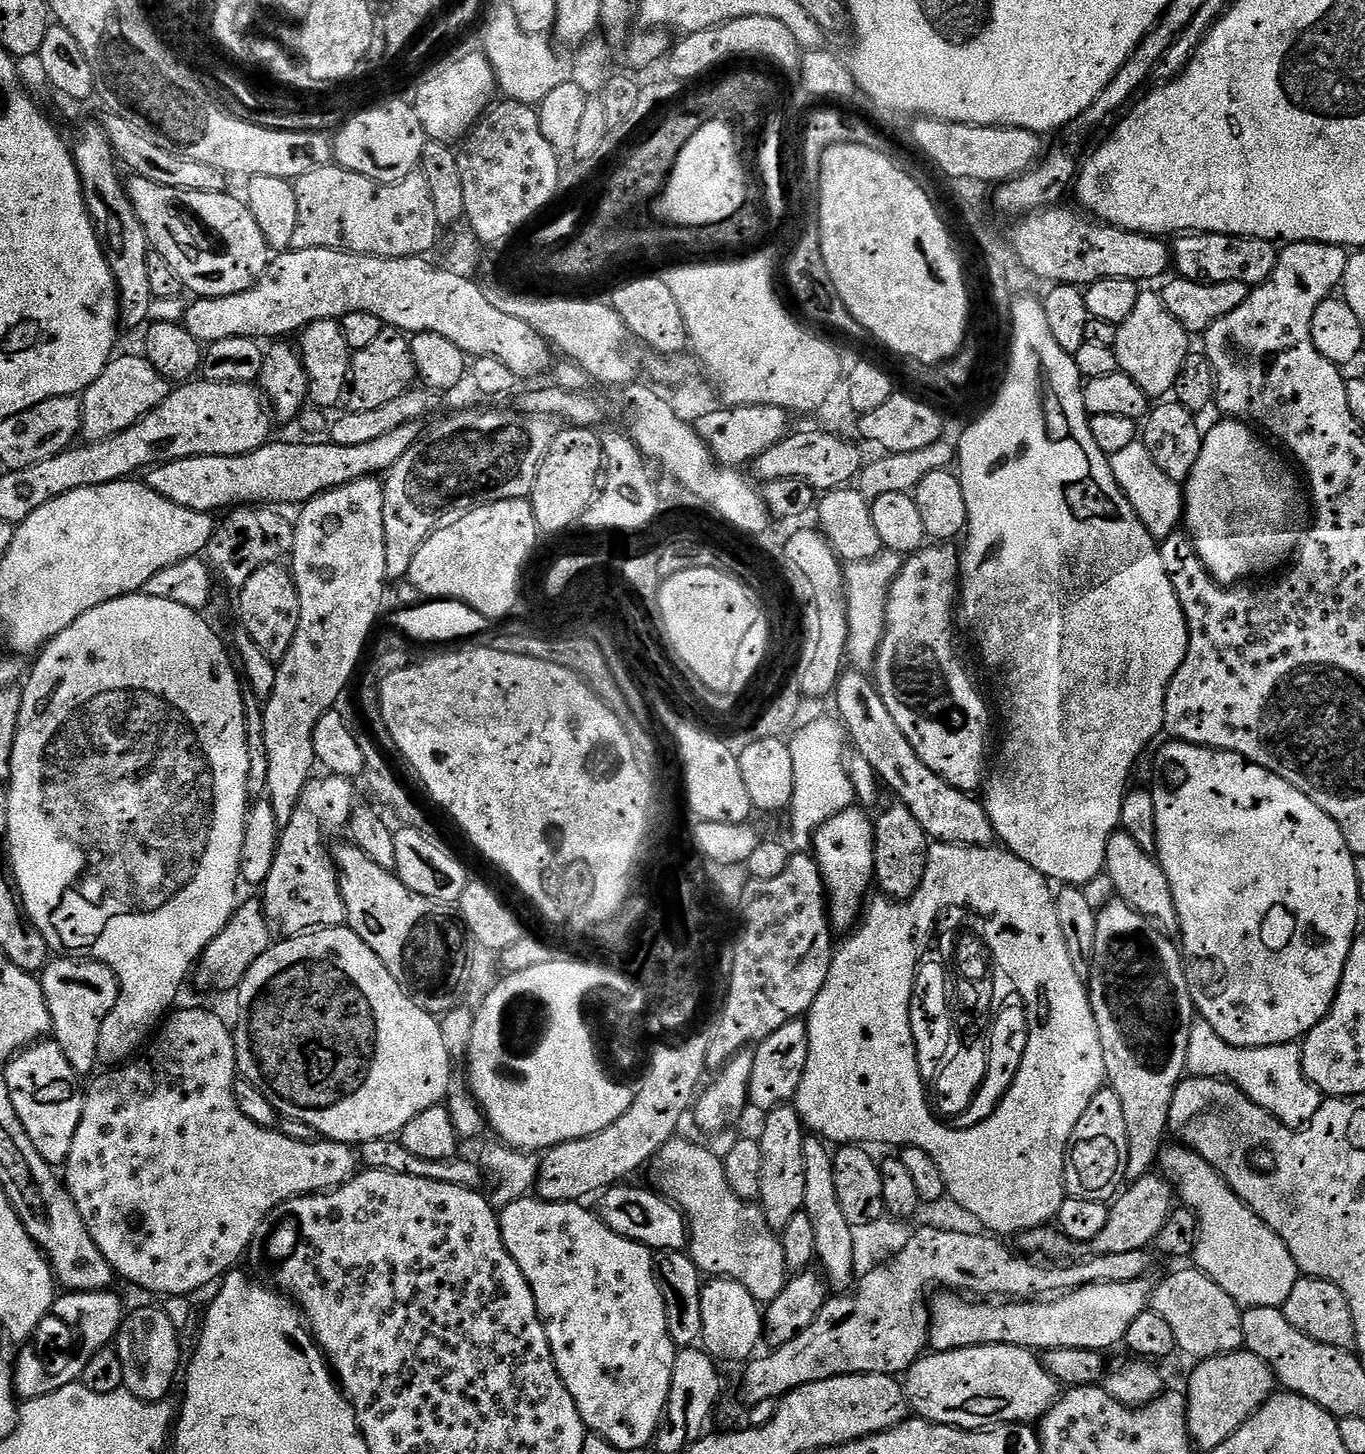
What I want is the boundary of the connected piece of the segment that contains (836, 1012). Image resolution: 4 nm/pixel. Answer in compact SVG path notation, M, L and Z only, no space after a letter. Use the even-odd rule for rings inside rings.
M936 842L929 847L926 874L922 878L920 889L910 899L903 902L887 898L879 899L876 901L873 899L867 905L858 927L845 939L849 940L841 948L839 945L835 949L832 965L830 966L830 974L826 974L826 982L822 986L818 998L814 998L814 1006L808 1011L806 1023L808 1037L810 1038L810 1054L806 1058L806 1070L802 1074L802 1082L798 1086L798 1094L794 1101L795 1110L799 1114L801 1122L803 1122L805 1129L809 1133L819 1134L832 1146L843 1146L845 1144L864 1146L900 1144L899 1147L901 1149L917 1148L918 1150L926 1150L926 1154L930 1154L930 1158L934 1158L934 1162L942 1174L945 1193L952 1197L954 1202L958 1202L959 1205L970 1210L979 1221L984 1223L985 1229L989 1233L1016 1232L1015 1234L1023 1234L1032 1228L1043 1228L1051 1225L1059 1217L1060 1207L1066 1199L1064 1190L1064 1156L1068 1153L1068 1143L1074 1134L1074 1126L1078 1126L1078 1118L1082 1118L1082 1114L1086 1114L1086 1106L1090 1106L1094 1094L1098 1094L1106 1084L1102 1042L1098 1038L1098 1022L1094 1022L1092 1003L1088 1001L1088 990L1085 981L1074 970L1074 962L1070 958L1070 950L1066 950L1066 938L1062 938L1062 926L1058 926L1058 910L1056 909L1053 885L1048 877L1043 876L1038 870L1034 870L1034 866L1022 862L1022 858L1018 858L1003 846L963 848L961 844ZM962 906L974 906L977 914L981 917L985 916L985 918L983 917L983 925L986 935L990 938L990 942L994 942L994 950L998 954L1002 954L1004 968L1008 968L1012 972L1012 992L1017 994L1017 999L1021 1001L1022 1010L1006 1010L1004 1012L1004 1014L1010 1014L1010 1016L1006 1016L1006 1020L1008 1018L1012 1020L1012 1016L1014 1016L1014 1022L1000 1022L1002 1024L1002 1032L1000 1032L1002 1036L1000 1036L1000 1040L994 1040L994 1042L998 1042L996 1044L998 1048L994 1050L996 1052L994 1056L990 1056L990 1058L986 1056L986 1064L984 1064L984 1056L982 1054L974 1054L974 1040L976 1040L976 1046L978 1046L976 1050L982 1050L983 1053L986 1052L984 1050L986 1038L980 1042L980 1036L974 1036L974 1032L978 1030L978 1024L976 1026L966 1026L964 1024L964 1028L962 1028L964 1034L960 1034L962 1032L960 1030L960 1014L966 1014L966 1012L960 1010L958 1006L962 1006L962 1002L964 1002L962 994L998 994L998 1002L1000 1002L1006 992L1004 992L1002 984L996 984L996 982L992 982L992 986L988 986L988 992L980 992L980 990L984 990L984 988L980 988L980 984L984 982L988 974L981 974L978 968L969 970L966 974L954 967L957 956L953 955L950 947L946 945L946 934L952 929L951 923L947 919L945 921L942 920L936 928L936 919L939 918L940 911L943 908L953 907L952 909L958 910ZM919 964L924 965L920 968L920 981L916 984L916 967ZM912 994L916 997L916 1008L911 1008L910 1010L909 1001ZM909 1011L912 1011L912 1024L916 1024L916 1033L913 1036L910 1034L909 1029ZM984 1066L990 1066L992 1072L986 1074L986 1078L988 1078L986 1084L978 1084ZM923 1079L932 1087L932 1096L936 1099L936 1108L940 1111L941 1118L952 1128L947 1128L942 1121L935 1120L932 1117L932 1108L928 1105L927 1094L924 1093Z

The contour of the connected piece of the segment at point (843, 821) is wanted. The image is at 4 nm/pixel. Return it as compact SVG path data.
M853 806L842 810L815 832L814 859L820 867L824 890L828 897L828 923L837 933L844 932L843 934L851 933L857 927L869 899L868 887L873 887L876 879L876 825L873 817L868 817L860 808L863 807Z

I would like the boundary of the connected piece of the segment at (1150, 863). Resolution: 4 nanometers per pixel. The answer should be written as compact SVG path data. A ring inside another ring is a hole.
M1118 830L1112 835L1110 842L1106 842L1104 867L1110 882L1114 882L1115 895L1119 899L1127 902L1131 908L1138 910L1144 916L1155 920L1161 929L1172 930L1177 927L1176 907L1166 874L1160 868L1155 855L1142 850L1142 846L1138 846L1138 842L1134 842L1134 838L1130 838L1130 834Z

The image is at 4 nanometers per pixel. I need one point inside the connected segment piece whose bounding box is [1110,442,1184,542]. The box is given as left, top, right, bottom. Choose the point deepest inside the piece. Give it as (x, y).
(1159, 501)

